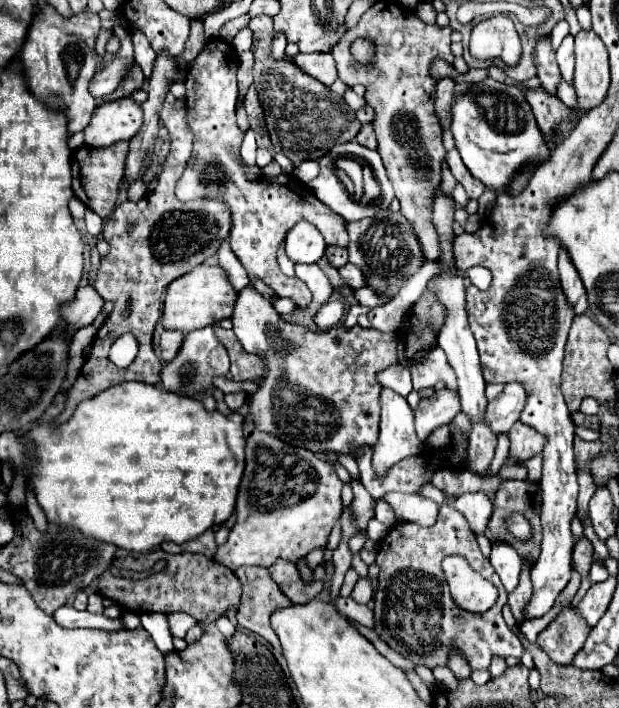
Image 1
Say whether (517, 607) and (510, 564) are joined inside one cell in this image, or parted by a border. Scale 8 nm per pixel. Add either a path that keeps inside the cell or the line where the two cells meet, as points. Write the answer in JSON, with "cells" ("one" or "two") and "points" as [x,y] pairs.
{"cells":"two","points":[[508,594],[510,594],[519,585],[519,578],[524,559]]}

